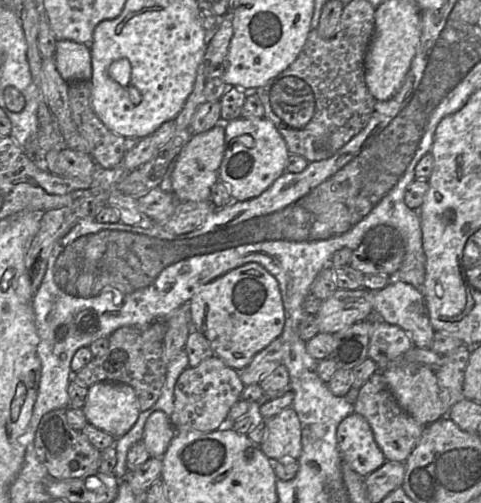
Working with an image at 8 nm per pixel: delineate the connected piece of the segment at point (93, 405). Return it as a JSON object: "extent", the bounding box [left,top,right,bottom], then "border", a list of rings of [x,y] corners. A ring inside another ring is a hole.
{"extent":[82,381,141,438],"border":[[[107,381],[88,388],[82,410],[88,423],[115,438],[125,435],[141,412],[138,397],[130,385]]]}

